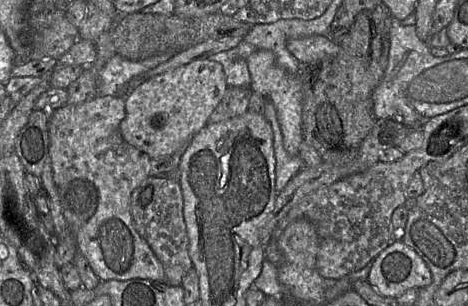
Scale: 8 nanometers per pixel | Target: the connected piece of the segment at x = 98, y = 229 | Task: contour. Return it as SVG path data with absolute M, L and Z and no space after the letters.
M96 96L80 104L66 104L49 112L49 155L53 169L53 180L57 187L75 179L90 181L98 190L98 205L93 216L77 233L78 252L88 260L91 268L101 281L149 279L165 283L163 266L148 243L137 232L130 213L133 191L149 177L151 158L145 152L129 144L120 131L120 123L125 118L125 97Z

